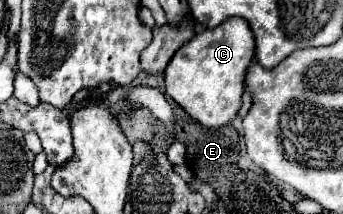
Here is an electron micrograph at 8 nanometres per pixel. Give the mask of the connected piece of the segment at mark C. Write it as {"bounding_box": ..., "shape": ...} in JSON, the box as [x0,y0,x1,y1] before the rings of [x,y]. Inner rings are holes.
{"bounding_box":[164,18,254,128],"shape":[[[230,18],[212,30],[196,34],[168,62],[164,70],[166,94],[204,128],[228,124],[242,104],[244,72],[254,58],[254,34],[242,18]]]}

